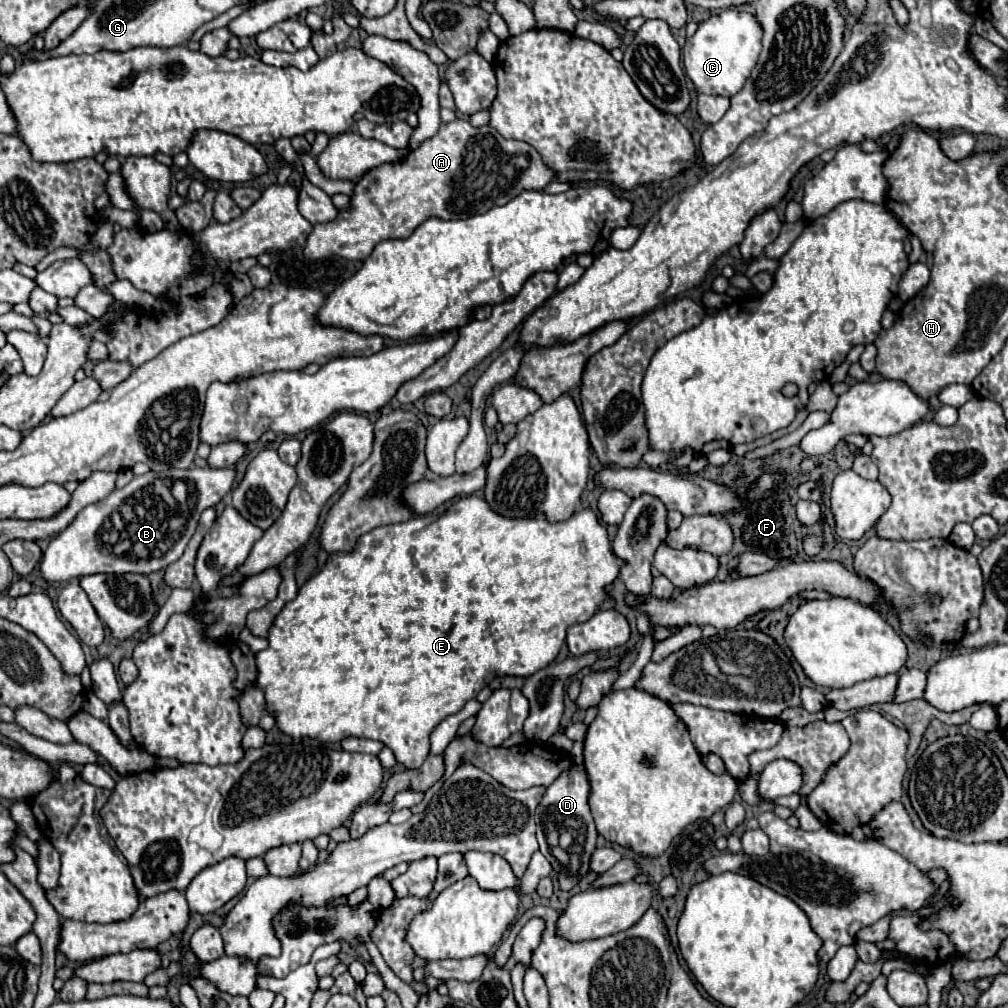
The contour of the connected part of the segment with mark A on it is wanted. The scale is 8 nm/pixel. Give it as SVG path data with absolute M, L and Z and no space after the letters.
M455 119L451 123L443 123L437 135L415 149L407 161L385 163L365 173L363 179L355 185L355 195L351 197L353 209L341 211L339 217L331 223L315 225L305 245L305 257L321 259L339 255L351 261L363 261L379 241L409 237L429 217L465 219L477 213L485 213L495 205L509 203L523 189L545 189L551 181L555 181L555 177L557 173L549 169L549 165L543 165L541 155L537 149L533 149L533 145L525 141L505 139L491 125L473 127L467 119Z

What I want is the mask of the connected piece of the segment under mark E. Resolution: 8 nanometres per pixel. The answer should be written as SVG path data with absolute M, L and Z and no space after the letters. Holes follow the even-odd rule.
M469 495L461 497L453 503L443 515L431 517L415 517L397 525L377 527L365 533L353 551L349 553L333 553L329 555L325 567L309 579L297 593L297 597L287 603L287 607L277 615L275 625L269 633L269 647L257 653L257 685L265 691L267 709L275 713L277 727L291 735L291 737L313 737L323 743L343 741L345 737L365 737L377 739L385 743L397 757L401 765L407 769L417 769L423 765L425 757L429 755L429 735L431 731L449 715L463 709L463 705L477 697L477 693L487 687L495 677L513 675L513 677L529 677L537 669L547 667L561 651L565 643L567 627L575 623L585 623L593 617L599 607L609 599L607 587L619 577L621 561L613 557L609 535L605 525L599 521L593 509L581 509L573 513L567 521L549 523L543 513L537 517L513 519L501 517L489 509L489 503L483 497ZM379 539L381 545L373 547L371 543Z

